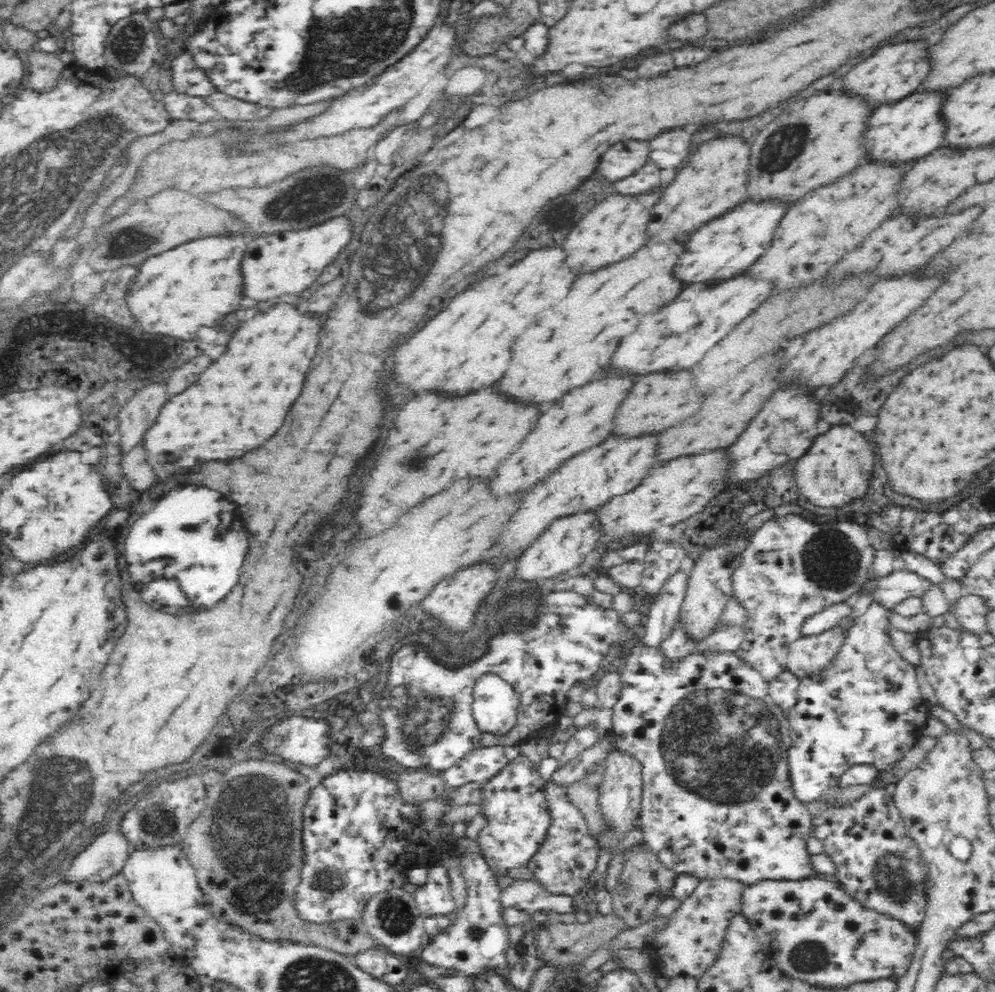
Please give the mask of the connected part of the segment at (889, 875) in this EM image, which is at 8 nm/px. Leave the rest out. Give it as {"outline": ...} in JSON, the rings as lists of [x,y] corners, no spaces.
{"outline":[[[878,786],[869,788],[859,799],[846,801],[842,806],[825,804],[821,814],[813,817],[811,823],[812,837],[817,837],[823,843],[825,854],[829,855],[837,866],[837,871],[834,873],[837,882],[847,893],[880,913],[891,914],[893,919],[903,921],[912,930],[924,920],[926,900],[923,889],[924,864],[920,864],[920,858],[916,858],[916,846],[912,844],[912,838],[906,832],[905,822],[900,816],[899,808],[889,788]]]}

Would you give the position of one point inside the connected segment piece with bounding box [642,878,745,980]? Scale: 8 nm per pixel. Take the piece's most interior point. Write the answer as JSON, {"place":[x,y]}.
{"place":[689,943]}

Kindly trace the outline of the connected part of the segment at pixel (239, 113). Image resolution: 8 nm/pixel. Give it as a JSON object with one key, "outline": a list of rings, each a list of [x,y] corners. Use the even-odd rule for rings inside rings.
{"outline":[[[214,90],[206,98],[215,108],[217,117],[232,121],[245,121],[258,118],[258,110],[261,107],[260,103],[238,99],[236,96],[226,94],[221,90]]]}

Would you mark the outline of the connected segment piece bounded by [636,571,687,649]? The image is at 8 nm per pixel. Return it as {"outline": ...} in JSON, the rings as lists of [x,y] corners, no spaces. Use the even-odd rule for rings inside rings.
{"outline":[[[678,572],[660,590],[659,597],[647,609],[646,634],[637,643],[653,649],[660,648],[678,626],[681,605],[687,592],[687,575]]]}

